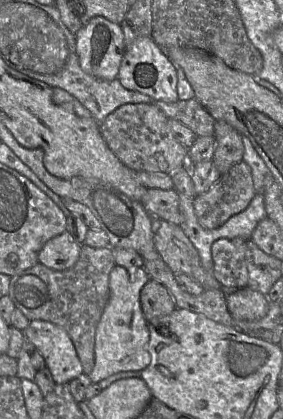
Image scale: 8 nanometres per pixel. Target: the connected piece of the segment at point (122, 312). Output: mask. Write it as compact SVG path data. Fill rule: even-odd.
M115 264L112 268L109 274L109 300L95 332L95 362L88 375L93 384L121 371L142 371L149 365L150 331L140 304L140 291L149 280L143 266L125 268Z

